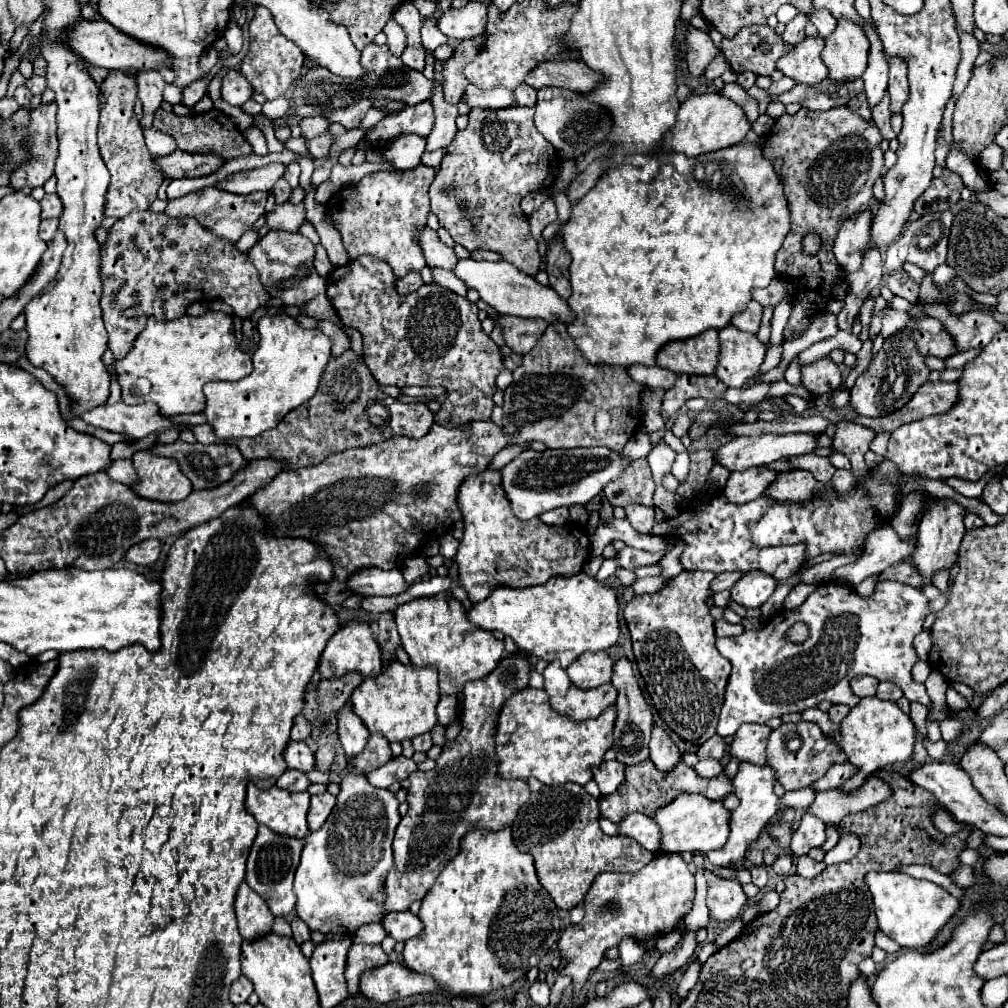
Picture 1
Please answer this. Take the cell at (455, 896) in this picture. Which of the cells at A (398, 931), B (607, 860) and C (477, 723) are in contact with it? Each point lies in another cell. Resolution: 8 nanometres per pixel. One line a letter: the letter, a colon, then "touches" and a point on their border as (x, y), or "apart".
A: touches (420, 931)
B: touches (535, 869)
C: touches (457, 852)

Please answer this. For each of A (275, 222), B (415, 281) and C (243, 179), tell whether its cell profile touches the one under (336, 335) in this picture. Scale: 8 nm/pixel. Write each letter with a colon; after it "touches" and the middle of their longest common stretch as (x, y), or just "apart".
A: apart
B: apart
C: apart

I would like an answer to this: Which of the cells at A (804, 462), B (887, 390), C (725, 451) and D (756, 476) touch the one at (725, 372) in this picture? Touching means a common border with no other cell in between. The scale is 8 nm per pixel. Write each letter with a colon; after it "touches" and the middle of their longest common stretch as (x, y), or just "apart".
A: apart
B: apart
C: apart
D: apart

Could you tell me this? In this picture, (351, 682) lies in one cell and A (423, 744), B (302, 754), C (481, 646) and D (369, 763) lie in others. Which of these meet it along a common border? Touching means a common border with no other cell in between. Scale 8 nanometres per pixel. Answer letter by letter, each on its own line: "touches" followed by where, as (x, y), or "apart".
A: apart
B: apart
C: apart
D: apart

